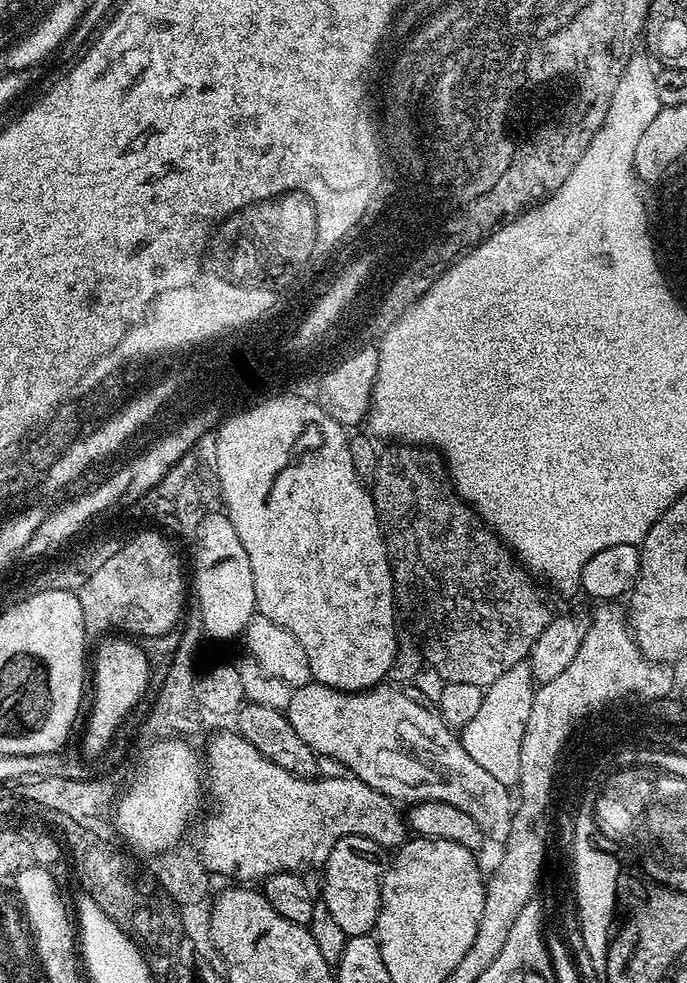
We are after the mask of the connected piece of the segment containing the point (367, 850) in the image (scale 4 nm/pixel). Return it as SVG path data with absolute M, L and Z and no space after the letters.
M343 836L334 842L328 860L322 865L324 895L322 901L329 908L338 926L349 936L367 936L376 927L380 913L380 883L384 880L385 865L380 865L382 849L370 838Z

